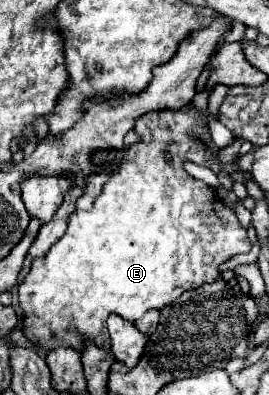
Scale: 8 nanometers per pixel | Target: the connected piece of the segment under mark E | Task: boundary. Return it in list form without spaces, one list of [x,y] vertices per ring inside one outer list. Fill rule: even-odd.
[[[186,105],[186,107],[178,109],[178,111],[156,111],[156,113],[142,115],[136,121],[136,133],[142,137],[142,143],[136,143],[130,149],[126,149],[124,161],[110,175],[110,179],[104,183],[102,193],[94,199],[92,209],[90,211],[74,211],[70,215],[70,219],[68,219],[68,229],[62,235],[62,239],[58,239],[58,243],[54,243],[54,247],[50,247],[50,251],[42,259],[34,259],[32,269],[28,271],[28,275],[24,277],[22,285],[18,287],[18,293],[20,293],[20,299],[18,301],[20,301],[20,311],[22,311],[22,331],[24,331],[24,335],[32,343],[38,345],[38,351],[40,353],[46,355],[48,351],[54,351],[56,347],[70,347],[70,349],[74,349],[74,351],[80,353],[86,347],[86,343],[92,343],[96,347],[102,347],[102,349],[108,349],[110,351],[110,339],[108,339],[108,329],[106,329],[106,319],[110,317],[110,313],[120,315],[126,321],[136,321],[146,311],[150,311],[150,309],[158,309],[160,311],[160,309],[168,307],[172,301],[176,301],[184,291],[196,289],[196,287],[200,287],[204,283],[212,283],[218,277],[220,263],[228,261],[236,253],[250,251],[252,243],[248,239],[246,229],[236,219],[234,211],[228,209],[222,201],[216,201],[214,199],[214,189],[212,187],[208,187],[206,183],[202,183],[198,179],[192,179],[184,171],[184,167],[182,167],[184,161],[192,161],[192,163],[198,163],[198,165],[206,165],[208,163],[206,145],[204,145],[204,141],[198,139],[204,129],[206,129],[206,117],[200,115],[194,109],[194,105]]]

